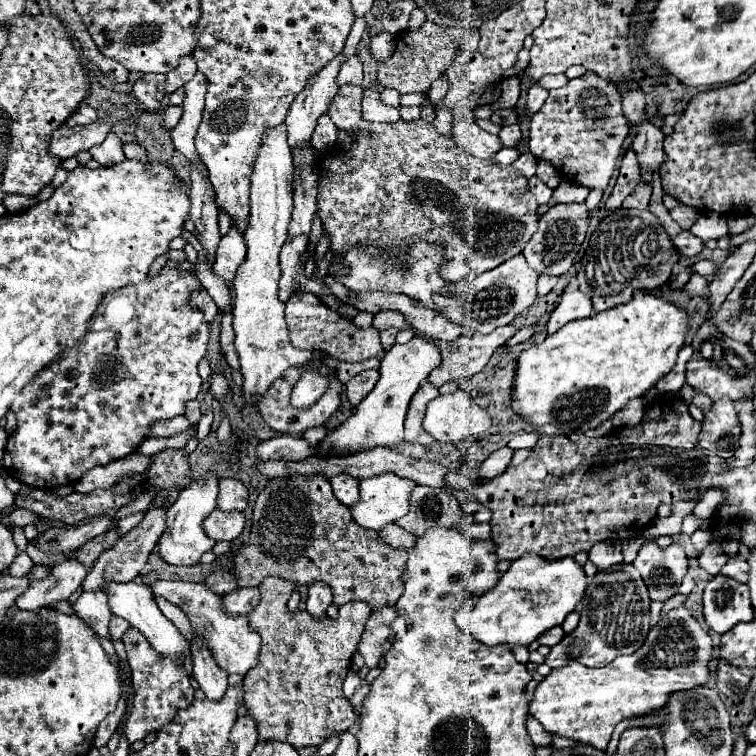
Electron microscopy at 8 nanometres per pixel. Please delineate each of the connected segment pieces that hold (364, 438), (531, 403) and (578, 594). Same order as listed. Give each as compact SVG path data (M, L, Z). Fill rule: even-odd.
M414 337L406 345L392 345L380 365L380 379L372 393L368 393L354 413L336 429L332 429L324 441L320 443L318 451L334 453L340 457L354 455L358 451L374 449L374 447L398 447L404 441L404 417L408 403L422 381L428 379L430 371L440 365L440 351L434 343L426 339Z
M634 291L632 301L622 307L612 307L608 311L594 313L592 317L570 321L554 335L546 335L542 343L522 351L516 359L518 371L510 407L524 415L542 435L572 435L578 433L578 429L594 429L620 411L630 399L642 397L674 367L688 329L690 315L686 309L666 301L660 295Z
M524 553L512 561L494 589L484 593L476 605L462 607L454 619L464 633L484 645L530 645L544 631L562 625L564 617L574 611L582 599L586 585L586 573L572 557L550 561L534 553Z

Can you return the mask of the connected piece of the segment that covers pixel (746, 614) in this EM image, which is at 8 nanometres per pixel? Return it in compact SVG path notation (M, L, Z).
M716 575L704 589L704 619L716 633L730 631L740 621L750 621L754 609L750 603L748 587L724 575Z

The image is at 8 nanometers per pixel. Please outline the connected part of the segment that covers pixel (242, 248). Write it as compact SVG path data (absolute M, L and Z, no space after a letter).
M236 223L230 225L230 231L220 239L216 261L212 265L214 273L224 279L226 283L232 283L238 267L246 259L246 243L244 243L244 231L236 227Z

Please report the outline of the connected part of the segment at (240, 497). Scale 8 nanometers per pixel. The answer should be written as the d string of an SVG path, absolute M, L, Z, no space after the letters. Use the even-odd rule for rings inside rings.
M220 479L218 509L222 511L244 511L248 505L248 489L236 479Z

